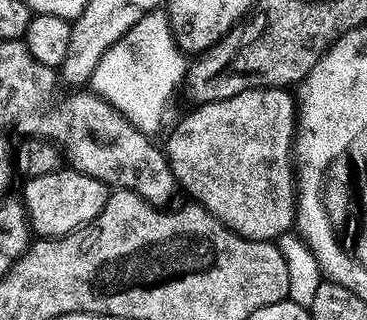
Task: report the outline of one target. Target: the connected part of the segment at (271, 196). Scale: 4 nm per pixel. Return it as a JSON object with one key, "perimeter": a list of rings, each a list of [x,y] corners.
{"perimeter":[[[257,87],[236,97],[195,106],[174,127],[164,142],[164,154],[170,162],[179,188],[191,195],[197,206],[216,217],[229,231],[245,239],[269,243],[294,227],[296,171],[292,166],[296,99],[285,87]]]}

